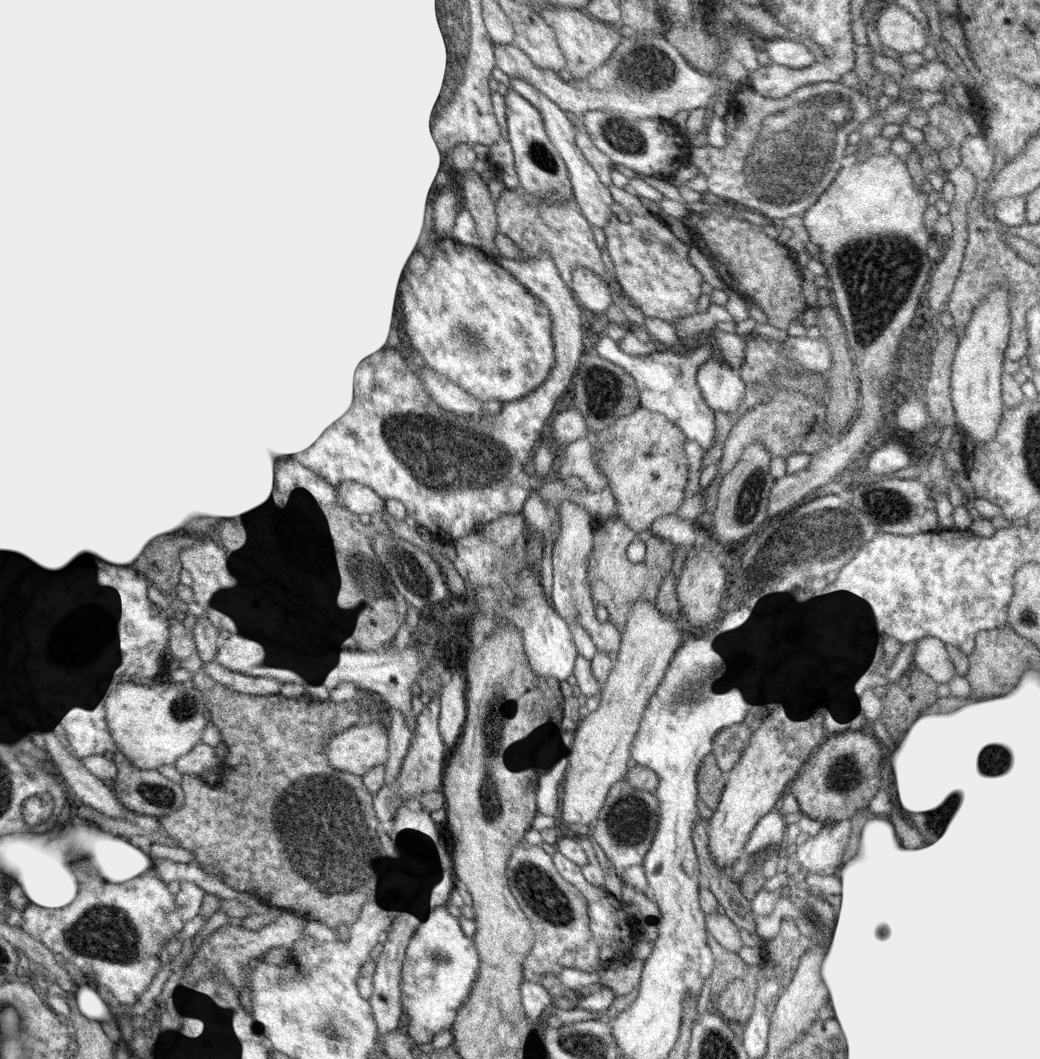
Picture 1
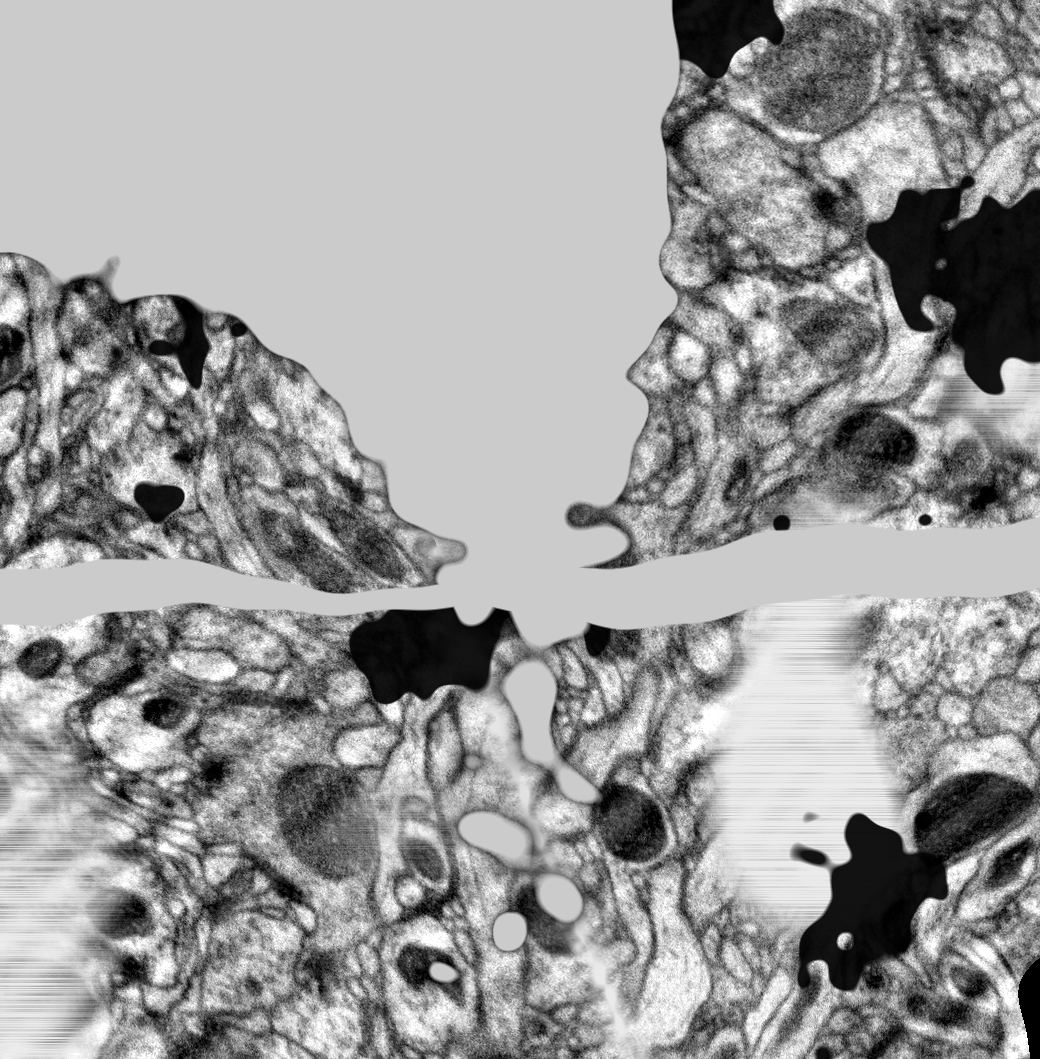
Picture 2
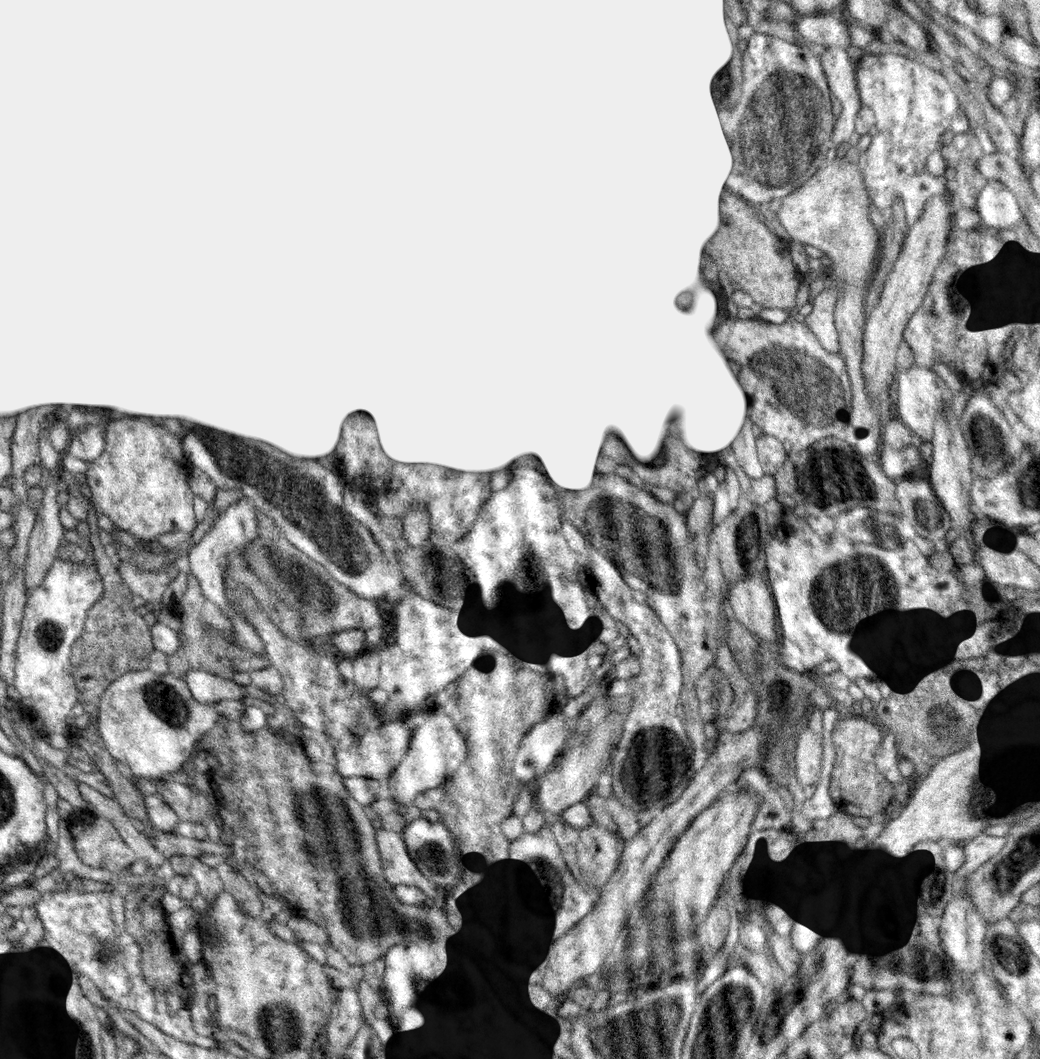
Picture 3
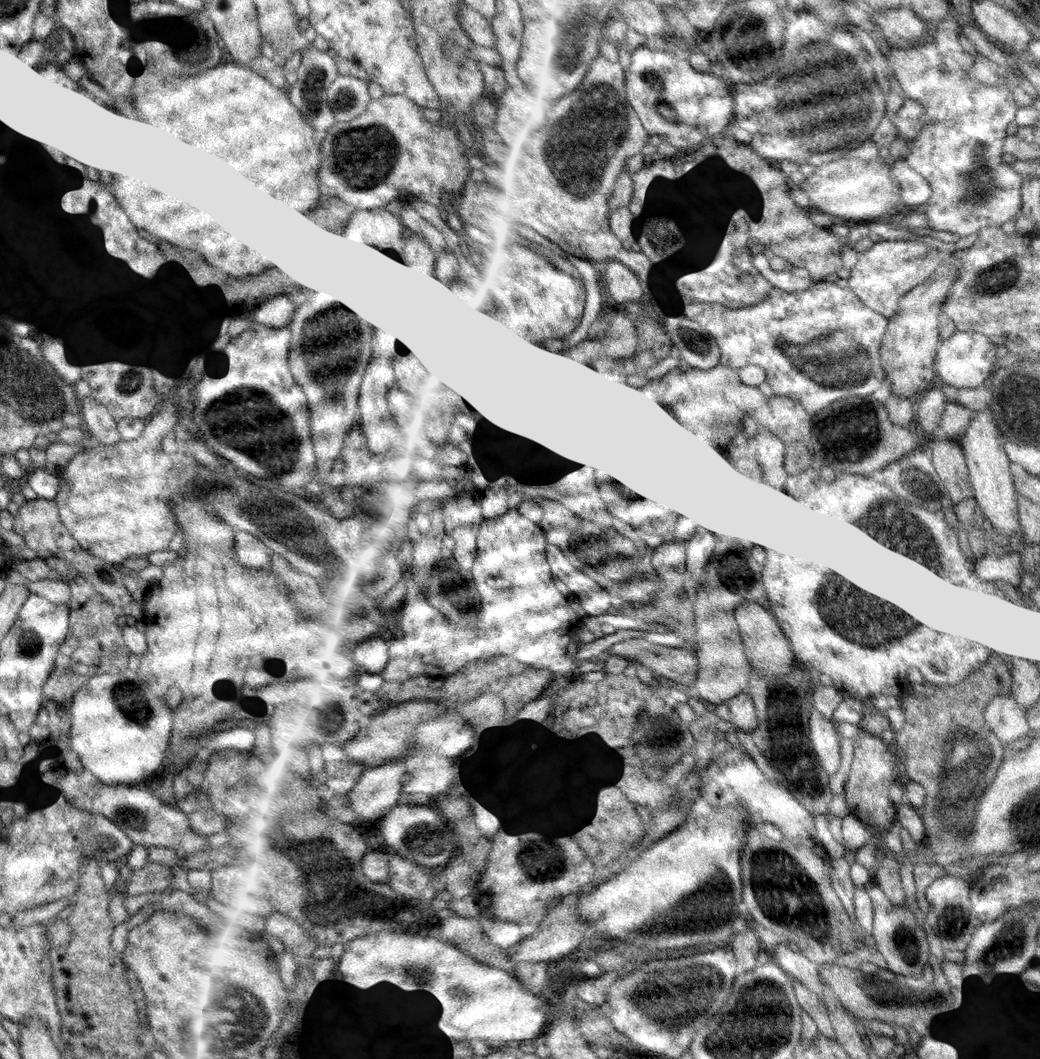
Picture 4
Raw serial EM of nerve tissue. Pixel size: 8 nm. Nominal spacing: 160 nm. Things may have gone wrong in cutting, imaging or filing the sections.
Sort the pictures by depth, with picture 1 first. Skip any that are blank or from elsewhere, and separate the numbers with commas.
1, 2, 3, 4

